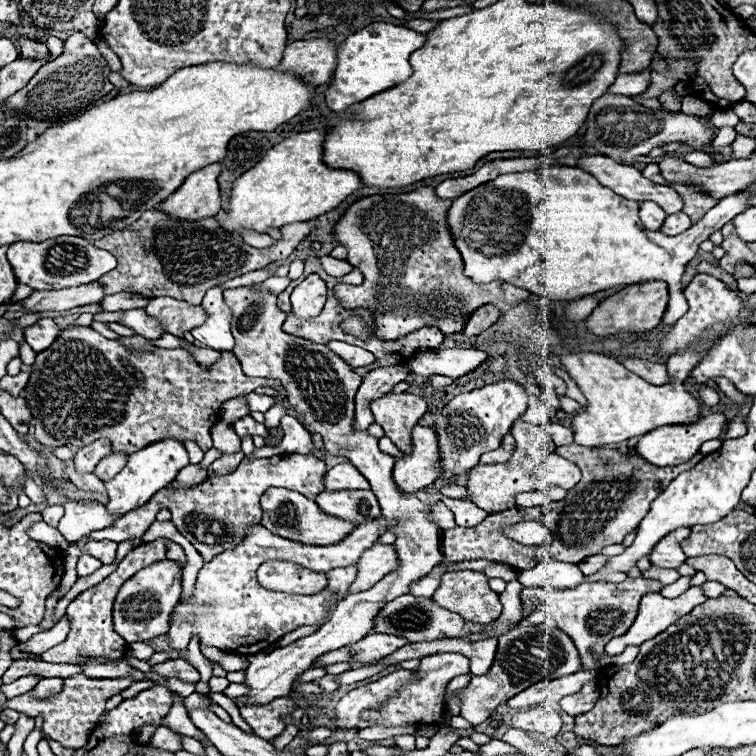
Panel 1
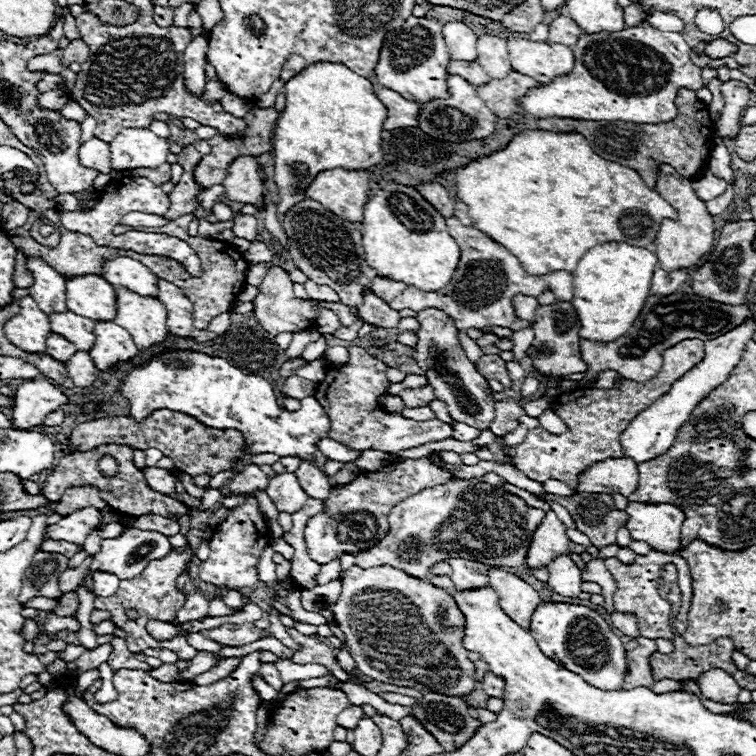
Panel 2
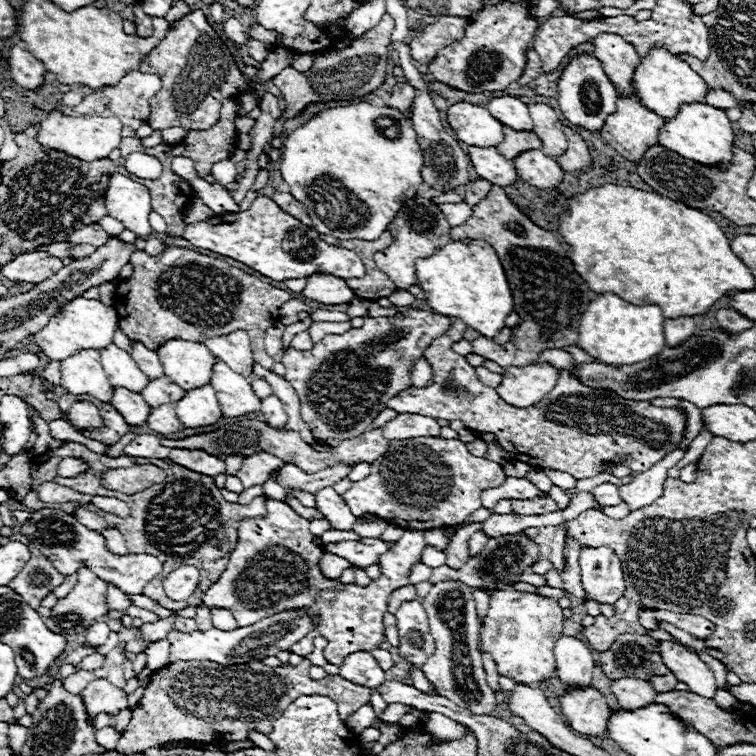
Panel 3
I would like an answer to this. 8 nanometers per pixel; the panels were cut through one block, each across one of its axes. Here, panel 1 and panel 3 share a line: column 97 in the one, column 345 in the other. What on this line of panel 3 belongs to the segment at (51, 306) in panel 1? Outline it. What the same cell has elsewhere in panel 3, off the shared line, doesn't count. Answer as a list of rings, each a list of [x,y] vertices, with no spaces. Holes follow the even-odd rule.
[[[316,274],[308,278],[308,284],[302,292],[306,298],[322,304],[348,304],[356,298],[356,294],[346,286],[342,278],[334,278],[332,274]]]

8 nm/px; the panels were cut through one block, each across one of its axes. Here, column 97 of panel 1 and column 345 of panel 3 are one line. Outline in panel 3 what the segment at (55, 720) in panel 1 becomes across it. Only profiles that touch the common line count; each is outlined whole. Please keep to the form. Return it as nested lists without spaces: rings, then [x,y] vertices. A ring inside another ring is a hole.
[[[306,658],[298,666],[278,668],[264,666],[262,662],[234,666],[218,666],[214,662],[198,660],[168,664],[152,676],[144,698],[132,710],[132,720],[126,732],[120,736],[116,750],[122,750],[124,754],[134,754],[138,750],[148,750],[166,742],[182,740],[224,746],[228,742],[248,740],[248,730],[270,734],[272,722],[298,696],[320,694],[332,698],[338,704],[342,720],[348,720],[360,706],[370,702],[370,688],[352,684],[338,674],[326,676],[322,680],[310,680],[310,666],[310,660]],[[188,714],[198,714],[198,718]]]

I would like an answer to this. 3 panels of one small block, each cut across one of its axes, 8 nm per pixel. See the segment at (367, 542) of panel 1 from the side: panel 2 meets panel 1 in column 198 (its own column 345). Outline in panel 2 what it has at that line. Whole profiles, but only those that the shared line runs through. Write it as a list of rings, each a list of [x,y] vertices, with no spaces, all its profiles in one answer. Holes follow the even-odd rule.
[[[352,566],[342,574],[342,594],[334,606],[334,620],[344,632],[362,676],[450,696],[474,690],[474,664],[462,646],[466,620],[446,590],[392,566],[366,570]]]

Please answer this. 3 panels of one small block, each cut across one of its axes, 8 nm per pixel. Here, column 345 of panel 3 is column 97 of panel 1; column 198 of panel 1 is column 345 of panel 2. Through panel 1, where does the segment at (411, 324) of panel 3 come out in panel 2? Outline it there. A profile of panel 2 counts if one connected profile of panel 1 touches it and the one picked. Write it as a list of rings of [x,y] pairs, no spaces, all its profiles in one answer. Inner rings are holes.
[[[350,346],[350,360],[344,368],[336,370],[336,376],[332,374],[332,382],[324,390],[324,384],[316,390],[318,402],[324,406],[328,418],[330,418],[330,438],[336,442],[342,442],[348,448],[354,450],[382,450],[396,454],[400,450],[416,448],[428,442],[440,442],[448,438],[450,424],[444,424],[440,420],[426,420],[426,422],[414,422],[406,420],[400,414],[388,414],[380,404],[378,396],[388,388],[386,380],[386,364],[370,356],[364,348]]]

